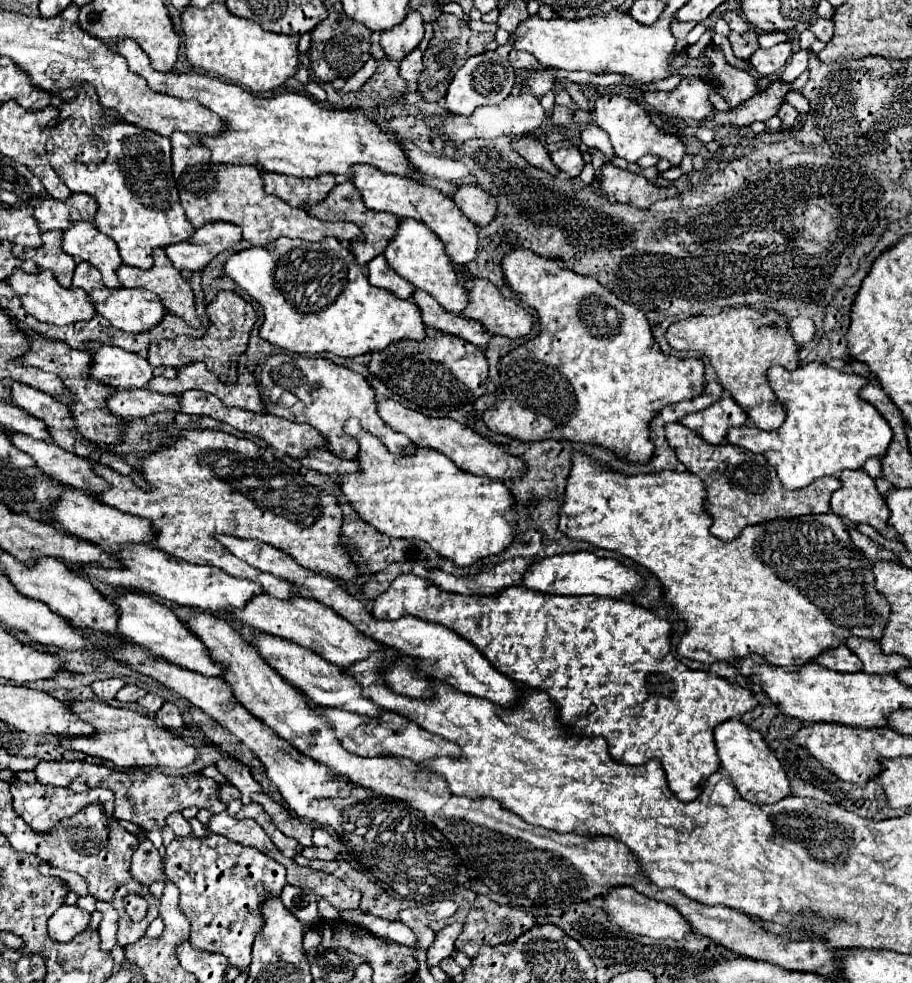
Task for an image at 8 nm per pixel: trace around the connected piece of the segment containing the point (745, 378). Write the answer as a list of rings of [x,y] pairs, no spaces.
[[[751,306],[729,308],[717,316],[695,316],[679,320],[667,330],[667,342],[675,350],[695,350],[709,358],[721,386],[747,412],[749,420],[761,430],[777,430],[785,422],[785,408],[777,400],[767,380],[767,370],[775,364],[799,368],[799,344],[793,340],[787,316],[777,310],[757,310]]]

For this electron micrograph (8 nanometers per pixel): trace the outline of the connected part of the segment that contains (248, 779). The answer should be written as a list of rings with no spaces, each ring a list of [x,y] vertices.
[[[221,760],[217,764],[217,770],[227,778],[229,784],[233,784],[241,792],[243,804],[251,802],[251,794],[261,792],[261,786],[251,776],[251,770],[245,764],[241,764],[239,760]]]

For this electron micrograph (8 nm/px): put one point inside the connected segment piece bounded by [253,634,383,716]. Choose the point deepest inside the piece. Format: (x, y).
(324, 684)

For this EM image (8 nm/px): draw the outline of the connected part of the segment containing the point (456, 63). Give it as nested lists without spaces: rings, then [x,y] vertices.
[[[441,14],[437,22],[433,22],[433,38],[429,42],[429,48],[425,50],[423,56],[423,64],[425,70],[419,76],[419,92],[427,102],[439,102],[445,92],[449,82],[453,80],[455,72],[467,62],[467,58],[483,54],[485,52],[485,44],[489,44],[491,40],[495,40],[495,34],[491,32],[473,32],[465,20],[453,16],[453,14]]]

